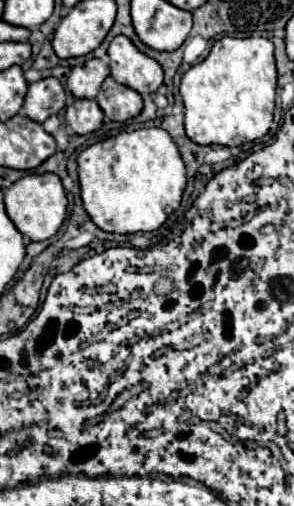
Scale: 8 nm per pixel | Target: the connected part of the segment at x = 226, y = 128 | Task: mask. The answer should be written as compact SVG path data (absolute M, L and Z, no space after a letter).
M224 36L214 42L208 56L192 66L180 82L180 94L186 106L186 134L192 142L208 146L240 146L262 138L272 126L274 100L276 100L276 66L274 44L268 38L230 38Z

